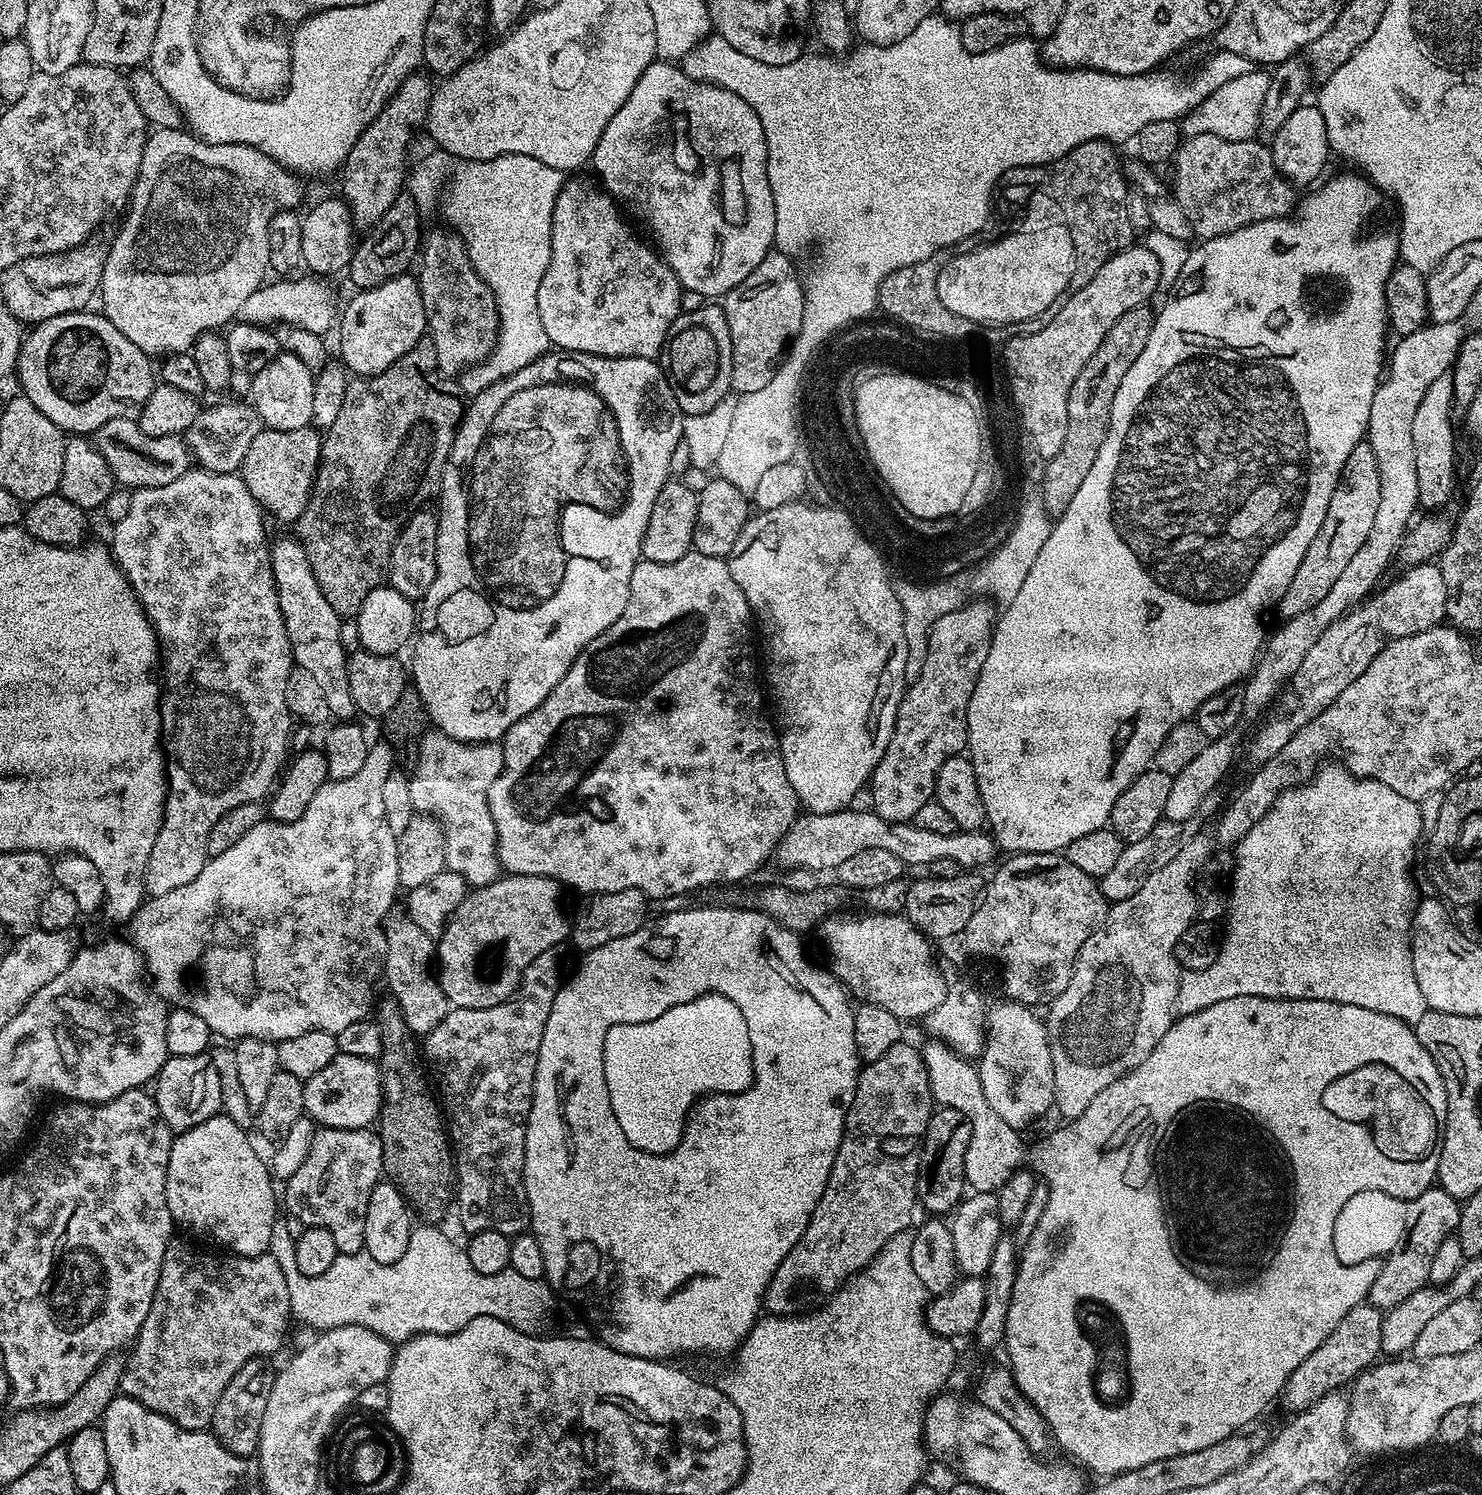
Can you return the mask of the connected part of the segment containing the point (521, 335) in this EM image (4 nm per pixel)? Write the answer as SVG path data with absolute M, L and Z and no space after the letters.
M510 154L489 160L466 160L455 165L448 193L444 196L444 216L449 220L457 236L464 240L468 257L472 259L474 270L490 286L496 299L496 309L500 315L500 333L496 336L496 347L487 360L464 369L458 380L458 388L465 397L475 398L482 390L502 382L512 376L522 366L530 366L539 356L549 351L546 330L538 315L538 286L542 286L542 274L550 266L552 253L552 215L554 202L562 190L565 173L538 162L526 154Z

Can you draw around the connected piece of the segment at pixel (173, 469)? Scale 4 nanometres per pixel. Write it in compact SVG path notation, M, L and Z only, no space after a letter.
M114 418L106 422L94 433L94 443L102 458L106 458L106 466L110 466L113 481L129 490L167 486L169 482L174 482L174 478L182 478L182 474L190 471L194 464L187 443L180 436L150 437L142 432L137 421L132 418Z

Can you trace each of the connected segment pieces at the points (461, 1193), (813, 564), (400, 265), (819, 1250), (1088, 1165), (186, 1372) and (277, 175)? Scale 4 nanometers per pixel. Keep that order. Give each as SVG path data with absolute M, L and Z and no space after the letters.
M563 947L551 948L534 958L515 996L503 1000L498 1006L452 1008L446 1018L423 1037L422 1056L436 1075L442 1116L454 1145L454 1200L460 1203L460 1220L464 1223L465 1233L498 1230L498 1234L511 1238L529 1231L532 1215L524 1185L526 1130L546 1018L550 1018L554 998L566 983L564 951Z
M797 502L757 511L744 523L742 534L734 546L732 555L727 557L727 562L730 566L730 574L734 574L734 582L738 582L742 594L746 594L746 602L752 607L759 635L760 632L764 635L764 648L768 651L766 688L770 693L771 703L772 700L776 703L774 720L778 725L780 753L786 766L786 778L790 778L790 786L794 786L794 794L800 799L801 805L811 815L818 816L849 807L853 803L852 799L863 788L865 791L866 785L871 781L872 771L878 766L892 737L898 706L904 697L908 651L906 650L906 626L902 606L896 597L895 587L888 581L888 568L880 549L873 544L871 539L864 536L856 520L852 519L843 508L839 506L823 508L820 504L804 503Z
M402 194L394 198L394 206L386 210L374 227L367 233L364 241L355 245L352 260L346 269L349 276L357 285L357 289L377 288L390 282L396 276L403 276L413 267L418 253L422 248L422 231L420 232L420 215L422 209L411 194Z
M901 1042L890 1046L890 1050L886 1050L886 1054L882 1054L882 1058L878 1058L878 1062L870 1062L863 1065L860 1073L860 1081L856 1084L856 1093L852 1099L852 1105L848 1108L848 1116L844 1120L842 1142L838 1146L838 1154L834 1158L834 1166L830 1170L830 1178L826 1182L822 1198L818 1202L818 1206L814 1210L814 1214L810 1218L810 1222L806 1226L802 1238L798 1238L798 1242L790 1250L790 1254L786 1254L786 1258L782 1258L778 1270L772 1276L772 1281L768 1284L767 1290L764 1291L762 1304L771 1315L795 1316L803 1313L805 1310L811 1309L817 1302L823 1301L825 1298L831 1296L837 1288L841 1288L844 1284L848 1283L853 1275L859 1272L860 1269L865 1268L888 1242L893 1240L895 1236L901 1235L907 1229L904 1227L911 1222L912 1215L918 1212L916 1183L920 1177L921 1137L923 1137L925 1130L928 1129L928 1123L930 1122L933 1111L934 1101L932 1091L930 1090L930 1078L926 1074L924 1058L919 1047L915 1048L912 1044Z
M1239 996L1226 998L1226 1002L1214 1002L1214 1006L1206 1006L1206 1010L1198 1010L1189 1016L1181 1016L1162 1034L1162 1042L1150 1050L1146 1062L1142 1062L1132 1072L1128 1072L1118 1082L1106 1086L1086 1110L1078 1118L1067 1121L1057 1132L1052 1132L1032 1152L1031 1167L1048 1185L1049 1202L1042 1210L1034 1234L1031 1235L1024 1249L1018 1256L1018 1271L1010 1314L1006 1314L1006 1330L1004 1331L1003 1347L1008 1348L1008 1360L1012 1379L1020 1393L1031 1402L1044 1416L1048 1424L1051 1439L1056 1440L1069 1452L1071 1459L1077 1465L1083 1466L1089 1473L1097 1472L1100 1478L1118 1476L1121 1472L1129 1472L1135 1468L1146 1466L1150 1462L1158 1462L1162 1458L1170 1458L1174 1454L1190 1454L1190 1450L1202 1450L1206 1446L1214 1446L1214 1442L1222 1442L1222 1438L1237 1435L1255 1416L1260 1416L1268 1408L1272 1399L1283 1393L1286 1382L1328 1335L1354 1310L1354 1306L1365 1303L1368 1299L1370 1286L1374 1286L1374 1278L1378 1278L1381 1261L1379 1259L1358 1262L1356 1265L1343 1265L1338 1260L1334 1246L1334 1222L1338 1219L1339 1211L1346 1205L1347 1199L1362 1190L1380 1190L1388 1195L1394 1195L1400 1200L1411 1202L1417 1196L1433 1187L1437 1179L1436 1171L1440 1165L1444 1130L1448 1126L1448 1091L1444 1085L1442 1074L1430 1058L1430 1054L1418 1042L1416 1029L1411 1024L1403 1024L1398 1018L1390 1018L1390 1014L1378 1014L1374 1010L1366 1010L1362 1006L1350 1006L1325 1000L1275 1000L1274 998L1258 998L1257 996Z
M180 1238L173 1239L172 1243L166 1246L166 1254L162 1258L162 1270L158 1278L158 1286L154 1290L154 1298L150 1302L150 1314L146 1314L146 1322L142 1322L139 1334L136 1335L131 1345L132 1357L127 1357L124 1365L124 1373L120 1379L120 1392L125 1396L142 1402L150 1410L170 1418L180 1428L191 1432L198 1432L207 1429L212 1422L214 1406L218 1406L218 1398L222 1398L222 1390L230 1386L230 1378L246 1366L246 1362L271 1357L271 1352L276 1352L284 1344L284 1334L288 1330L288 1320L292 1316L290 1298L286 1290L286 1278L282 1278L282 1266L274 1262L270 1254L263 1256L237 1256L235 1254L223 1254L215 1256L212 1252L199 1252L192 1244L183 1244Z
M184 128L155 129L149 135L146 146L142 150L142 166L136 179L136 187L133 188L130 197L128 217L125 218L124 225L121 226L120 233L116 236L116 241L111 241L108 258L104 263L104 277L98 293L99 303L104 303L103 316L110 322L114 322L114 326L118 326L118 330L122 330L122 334L126 334L126 338L130 338L130 342L134 342L134 346L138 346L138 350L142 350L150 358L157 358L156 356L167 358L173 354L187 353L201 334L223 329L229 321L239 317L246 298L250 298L250 294L254 294L254 290L258 290L265 283L264 275L269 275L270 272L270 247L267 246L268 228L271 220L279 212L297 207L295 204L300 200L300 180L299 175L289 172L283 164L262 154L260 147L246 146L239 142L229 144L209 142L201 140L199 136Z

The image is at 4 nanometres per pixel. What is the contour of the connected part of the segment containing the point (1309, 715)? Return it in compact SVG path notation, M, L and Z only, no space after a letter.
M1429 562L1405 569L1397 580L1389 579L1383 587L1372 592L1364 603L1357 604L1352 611L1338 618L1338 622L1326 626L1322 638L1310 646L1310 654L1306 654L1302 666L1290 681L1290 688L1296 691L1296 705L1273 720L1265 719L1248 748L1257 765L1265 764L1278 755L1282 746L1286 746L1286 742L1290 742L1298 730L1326 711L1336 701L1338 694L1342 694L1342 690L1346 690L1346 686L1350 686L1350 682L1354 682L1354 678L1358 678L1358 674L1362 674L1362 670L1366 670L1366 666L1378 658L1390 637L1392 640L1410 638L1445 623L1446 582L1442 582L1439 567Z

